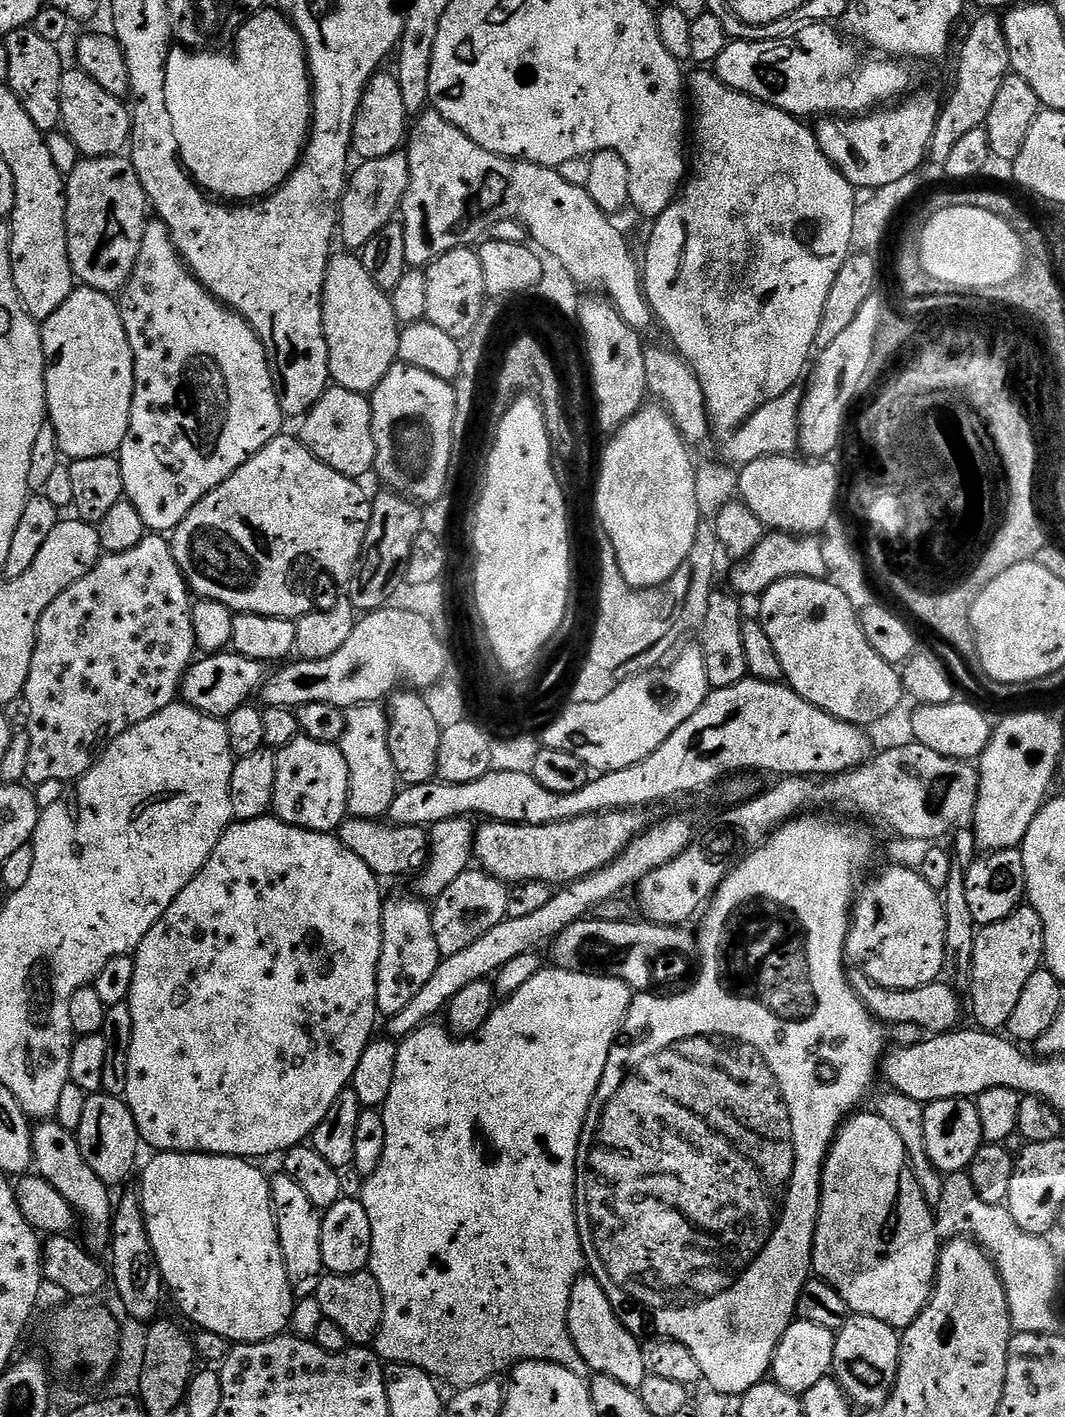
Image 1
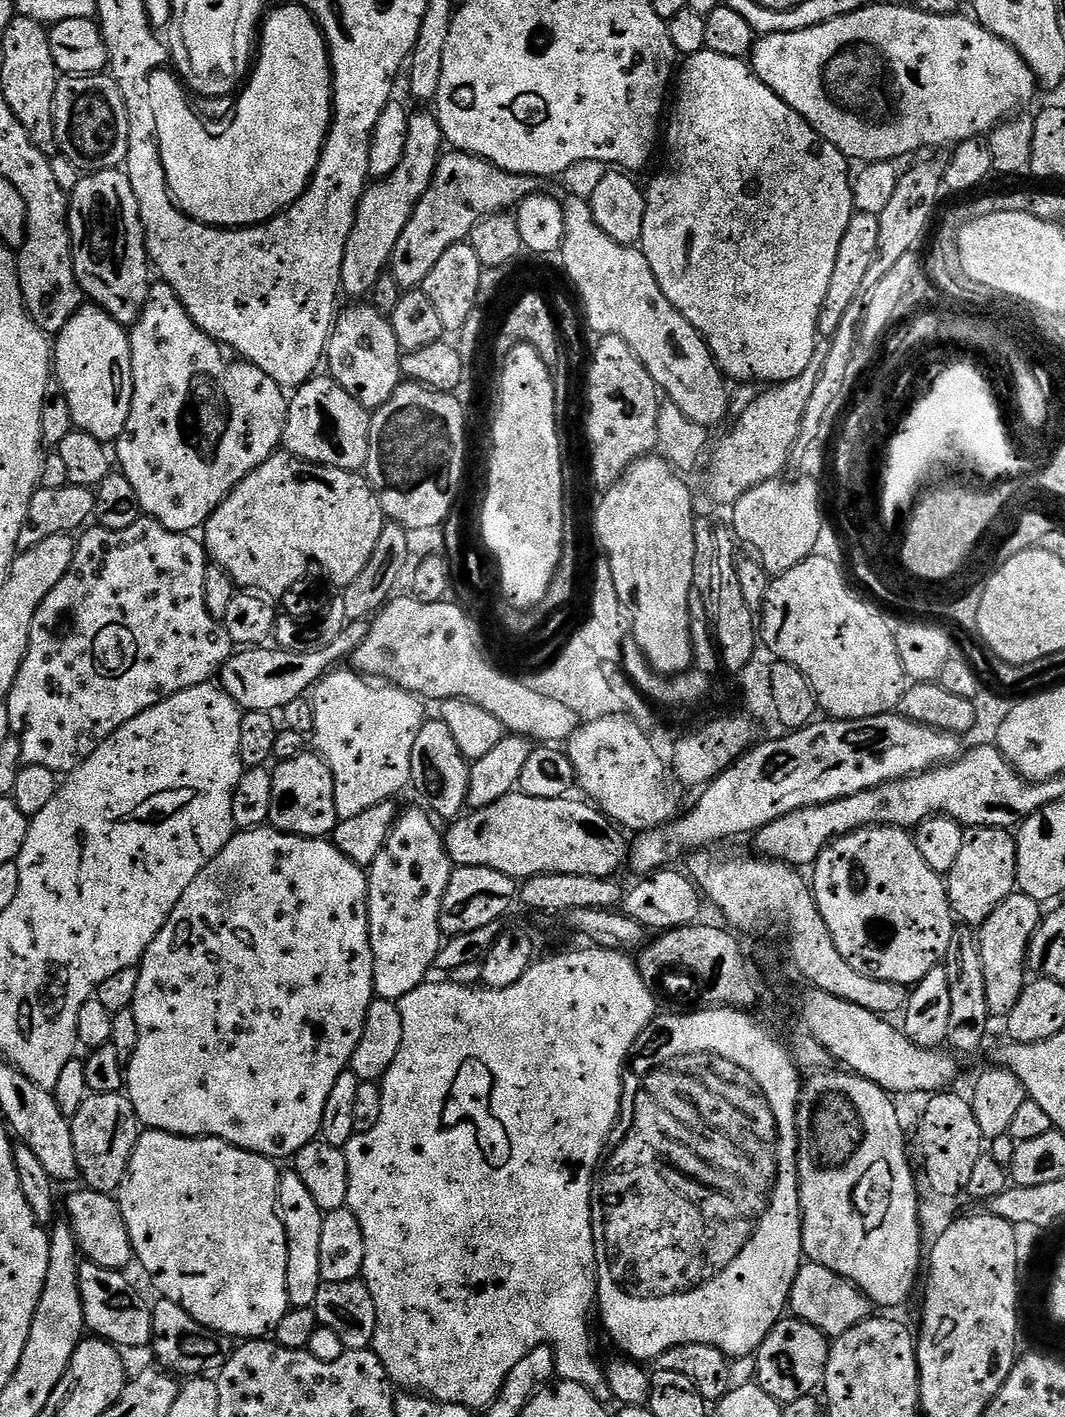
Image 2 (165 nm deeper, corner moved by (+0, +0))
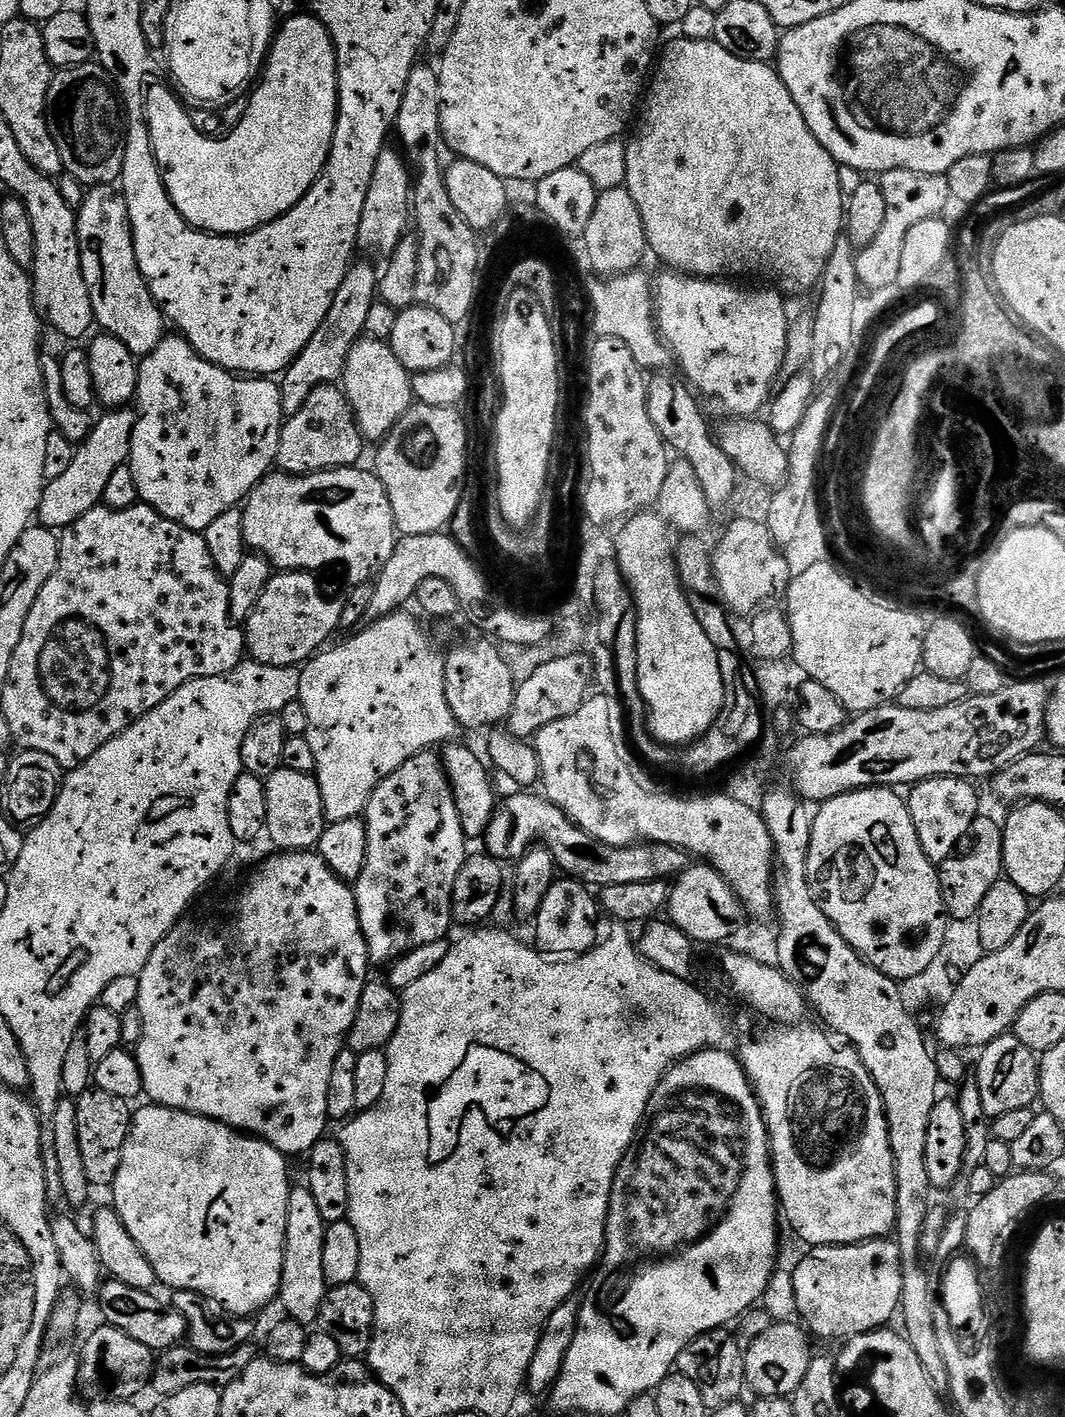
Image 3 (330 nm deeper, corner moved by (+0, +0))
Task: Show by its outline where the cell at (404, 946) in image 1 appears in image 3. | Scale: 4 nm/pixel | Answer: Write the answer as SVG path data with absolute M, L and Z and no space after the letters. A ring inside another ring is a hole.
M432 750L414 754L410 762L402 762L390 778L382 781L374 794L370 794L362 819L366 830L365 862L360 876L354 881L358 918L366 938L369 961L373 965L388 966L410 950L426 946L426 942L445 939L449 935L447 932L454 928L454 882L458 870L462 870L470 855L470 849L458 818L458 806L454 802L444 761Z

